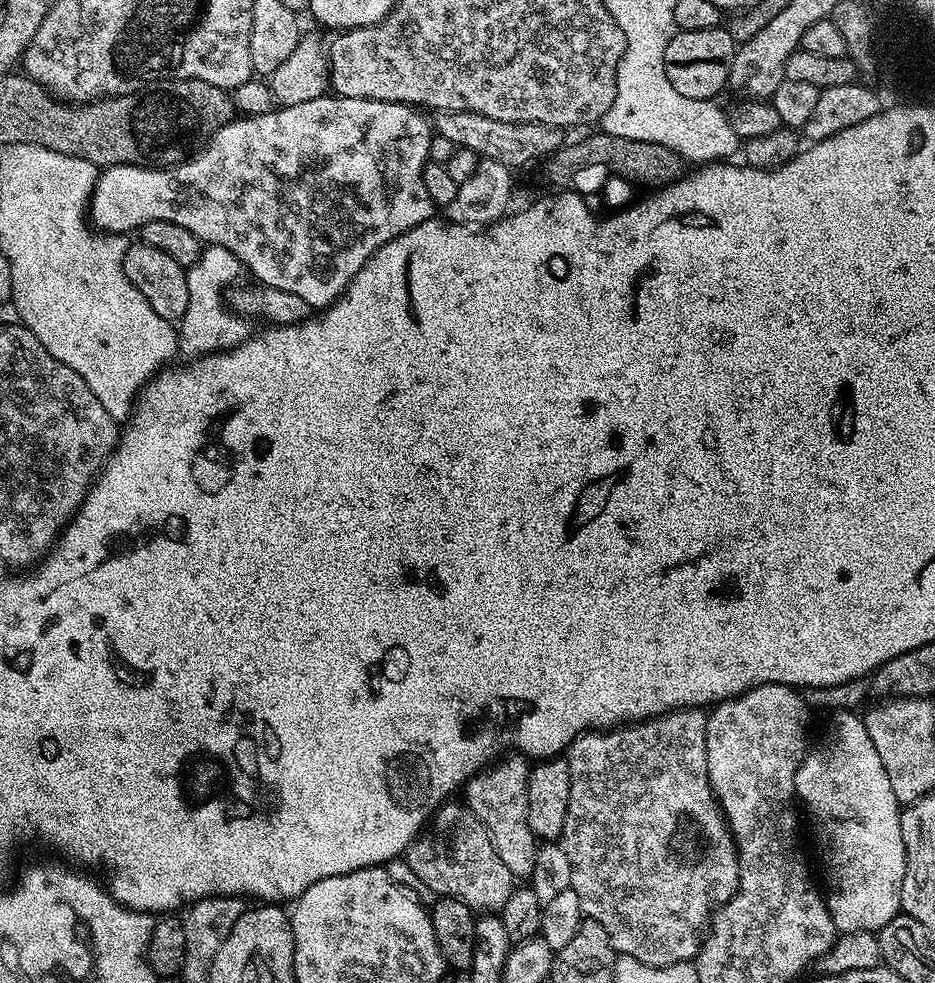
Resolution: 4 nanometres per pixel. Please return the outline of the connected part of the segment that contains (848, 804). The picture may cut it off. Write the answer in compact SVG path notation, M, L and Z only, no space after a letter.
M844 710L832 724L832 729L828 732L828 737L820 745L813 747L805 756L796 771L796 795L799 803L808 811L808 816L812 819L812 828L816 831L816 840L820 843L820 856L824 859L824 868L828 871L828 888L826 887L826 899L830 918L834 918L834 926L837 933L846 932L875 932L886 926L895 916L901 915L900 895L902 894L902 878L906 874L906 846L902 842L902 826L900 825L900 813L902 805L894 798L894 790L890 786L890 777L886 774L886 766L882 766L882 758L878 758L878 750L874 750L874 742L870 742L870 734L863 719L855 711Z

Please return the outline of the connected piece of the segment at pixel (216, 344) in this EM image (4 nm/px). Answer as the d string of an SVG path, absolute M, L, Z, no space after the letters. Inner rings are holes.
M220 244L207 245L206 255L187 269L188 273L188 309L184 311L182 319L178 324L178 348L181 353L185 352L185 357L195 358L210 352L219 352L236 347L237 344L246 339L249 335L249 321L235 311L227 312L224 309L224 288L228 288L242 273L240 259L230 250L226 250Z

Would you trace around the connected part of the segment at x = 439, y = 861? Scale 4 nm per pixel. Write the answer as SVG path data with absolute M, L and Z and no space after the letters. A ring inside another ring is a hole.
M456 802L441 804L427 831L412 841L412 847L406 853L410 870L414 870L414 874L418 874L437 897L449 896L458 902L466 902L466 906L480 914L499 913L510 898L514 878L510 870L506 870L506 862L498 858L490 834L473 816L467 803L452 803ZM439 819L452 821L443 824Z

